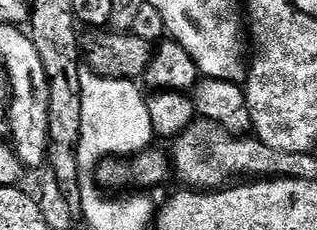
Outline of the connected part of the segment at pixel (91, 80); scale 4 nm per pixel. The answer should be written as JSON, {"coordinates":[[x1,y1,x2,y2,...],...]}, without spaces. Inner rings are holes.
{"coordinates":[[82,71,82,128,78,146,78,162,81,169,92,170,102,160,131,158,137,152,153,147,147,99,141,85,135,80,111,80,97,72]]}

